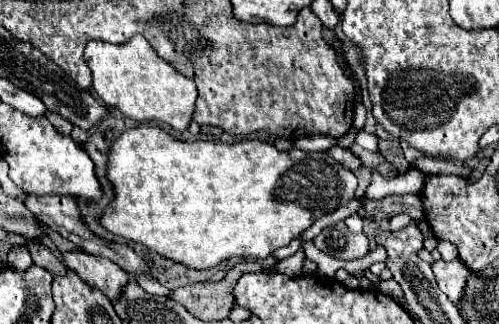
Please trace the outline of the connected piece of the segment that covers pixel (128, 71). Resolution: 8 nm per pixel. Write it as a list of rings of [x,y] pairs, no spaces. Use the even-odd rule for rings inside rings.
[[[137,34],[125,44],[105,44],[91,40],[85,48],[85,62],[93,72],[93,90],[107,106],[121,110],[127,118],[137,122],[157,120],[179,132],[189,126],[197,100],[195,82],[159,58],[143,36]]]

